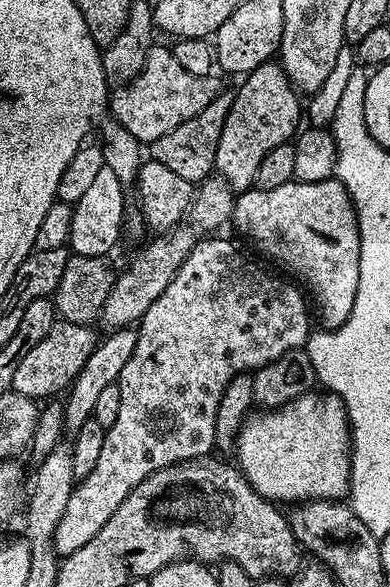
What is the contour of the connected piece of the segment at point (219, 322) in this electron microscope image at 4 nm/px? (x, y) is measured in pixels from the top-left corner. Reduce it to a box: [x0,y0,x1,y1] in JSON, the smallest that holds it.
[54,236,312,556]

